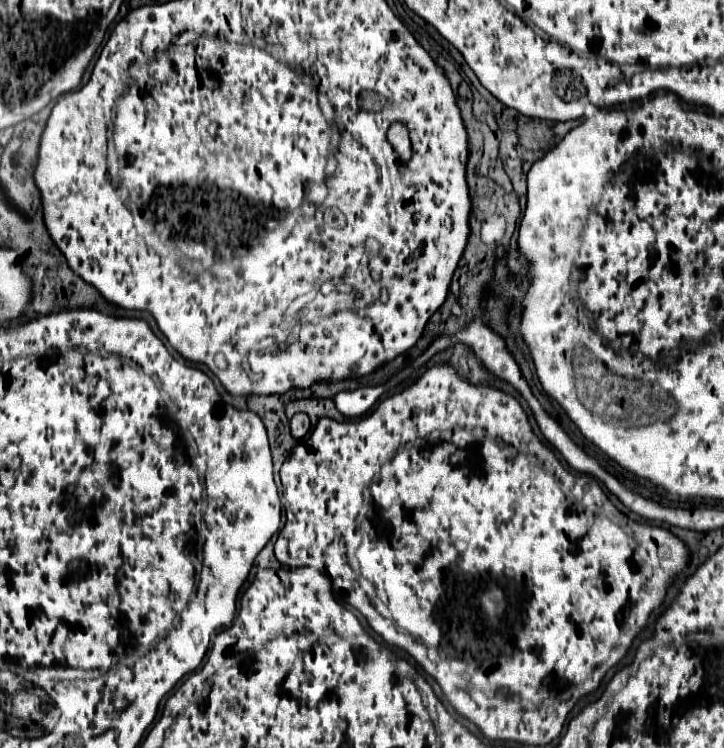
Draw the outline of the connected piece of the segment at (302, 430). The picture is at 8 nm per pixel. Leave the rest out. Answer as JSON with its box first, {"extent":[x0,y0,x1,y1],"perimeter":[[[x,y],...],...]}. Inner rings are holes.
{"extent":[291,414,309,438],"perimeter":[[[295,414],[291,418],[291,434],[295,438],[303,438],[309,432],[309,418],[307,414]]]}

